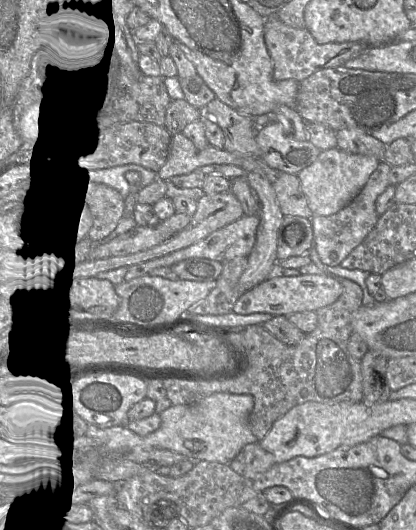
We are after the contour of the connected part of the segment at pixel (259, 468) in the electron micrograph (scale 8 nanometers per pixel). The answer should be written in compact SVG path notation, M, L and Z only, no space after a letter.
M258 441L245 445L229 463L236 473L251 480L274 464L276 460L273 454L264 450Z

